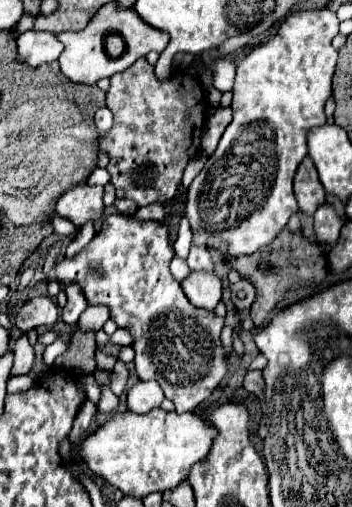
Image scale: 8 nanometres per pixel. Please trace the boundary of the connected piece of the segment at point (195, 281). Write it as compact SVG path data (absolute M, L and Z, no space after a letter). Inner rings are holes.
M190 274L182 282L182 290L194 306L204 310L214 310L222 300L222 284L216 274Z

